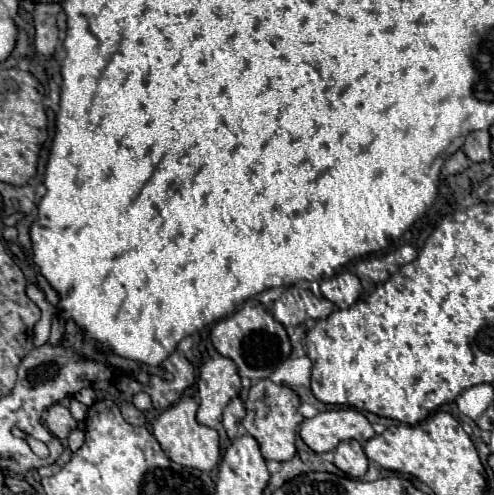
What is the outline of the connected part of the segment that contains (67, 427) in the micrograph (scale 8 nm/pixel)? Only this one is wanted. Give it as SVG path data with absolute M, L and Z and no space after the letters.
M53 404L47 414L45 414L45 426L59 438L67 438L69 432L77 426L77 420L71 416L69 408L61 406L61 404Z

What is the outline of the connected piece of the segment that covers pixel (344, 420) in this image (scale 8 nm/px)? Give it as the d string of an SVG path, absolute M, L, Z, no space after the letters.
M353 408L319 412L315 418L303 422L299 434L303 442L317 454L333 452L341 440L367 442L375 436L369 420Z

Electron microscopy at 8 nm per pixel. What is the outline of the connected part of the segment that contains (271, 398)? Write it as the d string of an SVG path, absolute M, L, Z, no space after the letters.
M259 380L251 386L249 396L245 400L247 414L241 424L259 442L265 460L287 462L293 458L297 424L303 420L303 416L297 412L297 406L299 406L299 396L287 386L273 384L271 380Z

